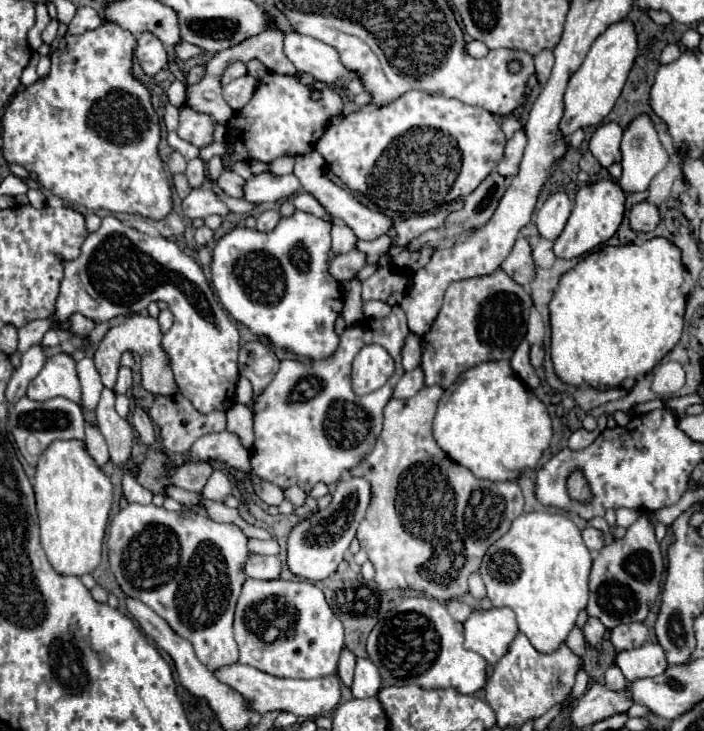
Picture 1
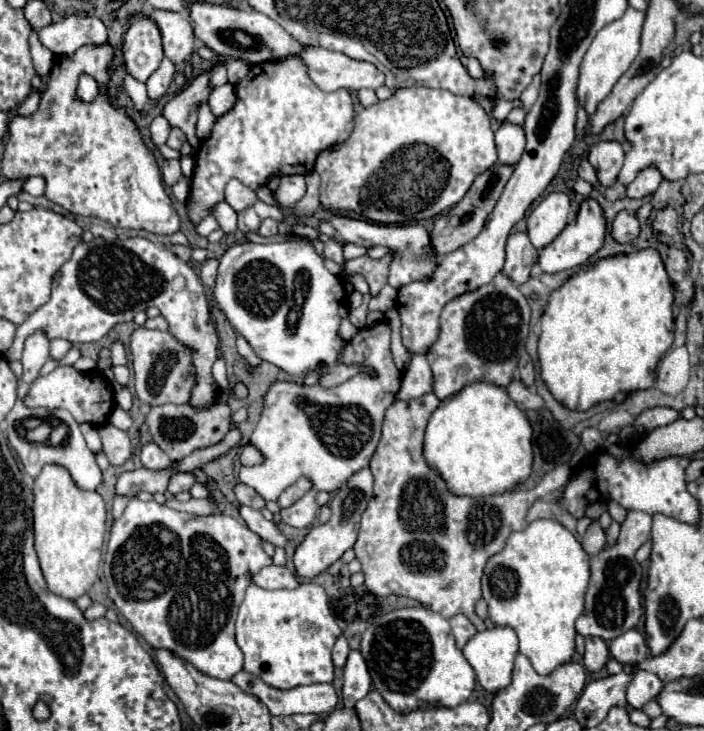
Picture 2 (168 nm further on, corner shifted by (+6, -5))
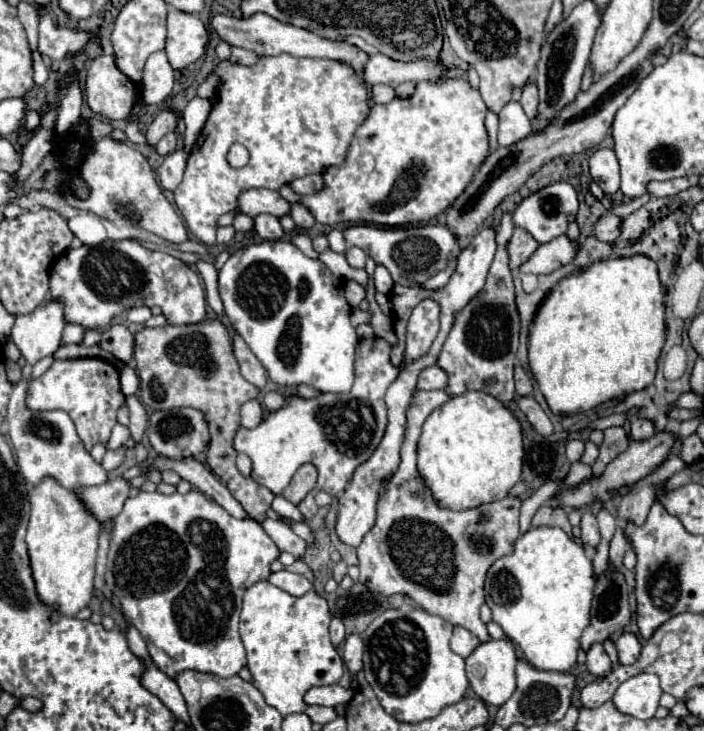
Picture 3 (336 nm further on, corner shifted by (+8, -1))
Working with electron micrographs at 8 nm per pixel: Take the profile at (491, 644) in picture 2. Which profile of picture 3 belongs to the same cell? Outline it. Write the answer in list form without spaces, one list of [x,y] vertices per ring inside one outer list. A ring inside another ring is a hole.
[[[510,639],[484,641],[470,653],[470,657],[466,657],[466,675],[468,675],[468,681],[474,689],[474,693],[486,705],[494,705],[494,707],[504,705],[510,699],[510,695],[514,693],[514,689],[516,689],[514,667],[516,667],[516,653],[514,653],[514,645]]]

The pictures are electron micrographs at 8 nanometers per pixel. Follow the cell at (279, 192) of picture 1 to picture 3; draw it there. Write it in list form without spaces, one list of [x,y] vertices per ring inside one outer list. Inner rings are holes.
[[[306,175],[306,177],[300,177],[300,179],[294,179],[290,183],[292,191],[298,193],[298,195],[310,195],[318,189],[322,189],[322,175]]]

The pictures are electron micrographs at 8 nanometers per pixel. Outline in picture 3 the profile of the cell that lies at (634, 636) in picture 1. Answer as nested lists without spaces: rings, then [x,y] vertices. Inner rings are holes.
[[[624,631],[616,641],[616,649],[618,649],[618,661],[622,665],[632,665],[640,657],[642,645],[634,633]]]

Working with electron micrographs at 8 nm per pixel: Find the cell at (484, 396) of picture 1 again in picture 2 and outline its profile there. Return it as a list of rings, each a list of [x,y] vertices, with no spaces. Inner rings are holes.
[[[476,381],[466,385],[454,397],[444,399],[432,413],[424,437],[424,457],[428,465],[446,481],[450,493],[468,497],[488,497],[496,493],[506,493],[530,477],[532,427],[526,415],[516,407],[516,403],[508,397],[502,387]]]

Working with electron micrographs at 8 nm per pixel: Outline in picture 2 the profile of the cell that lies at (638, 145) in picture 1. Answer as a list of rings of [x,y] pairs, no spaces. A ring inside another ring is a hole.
[[[648,167],[648,169],[640,171],[638,177],[636,177],[628,187],[626,187],[628,197],[632,197],[632,199],[648,197],[648,195],[652,195],[652,193],[658,189],[660,181],[662,181],[662,175],[658,173],[658,169]]]

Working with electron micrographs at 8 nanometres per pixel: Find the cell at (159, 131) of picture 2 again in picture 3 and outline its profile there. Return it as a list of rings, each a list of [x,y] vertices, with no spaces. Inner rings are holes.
[[[128,123],[128,125],[126,125],[126,137],[128,137],[128,141],[138,143],[138,145],[146,143],[146,135],[140,133],[140,129],[138,129],[136,123]]]

